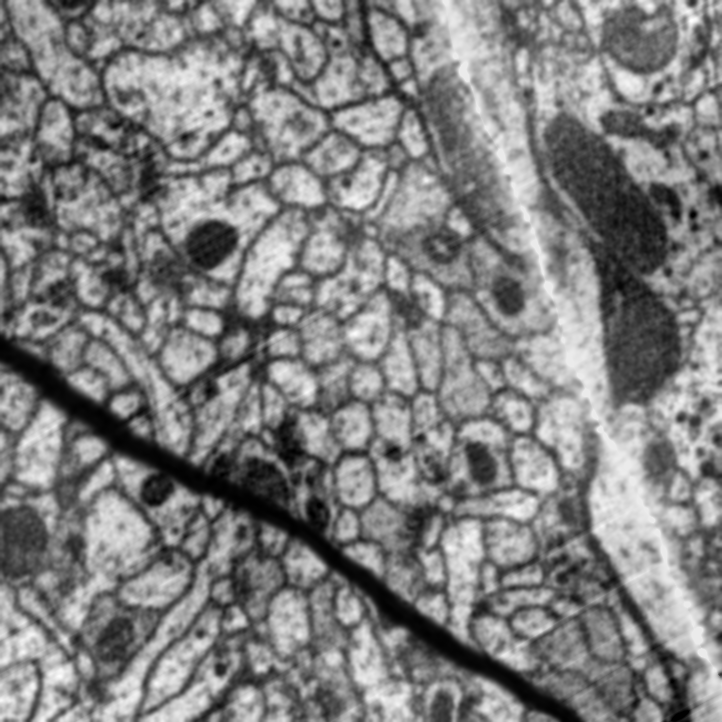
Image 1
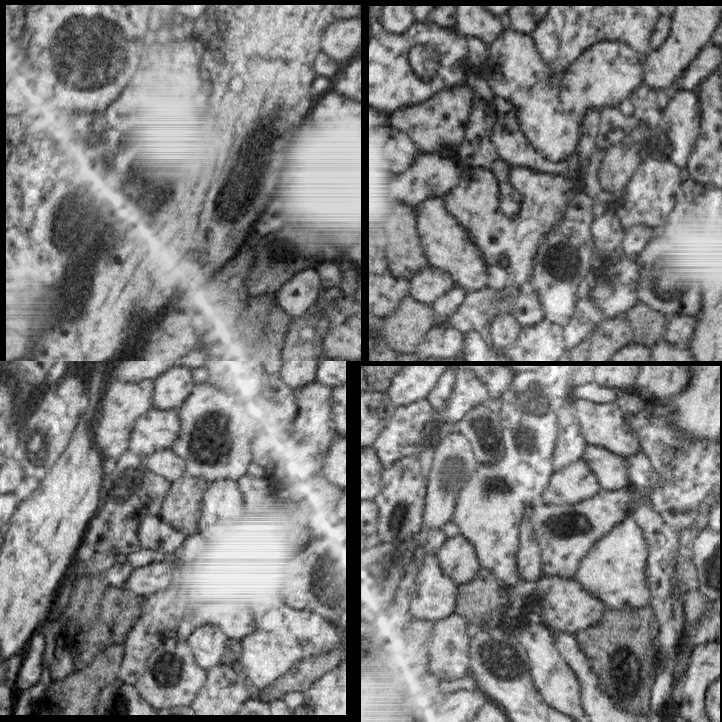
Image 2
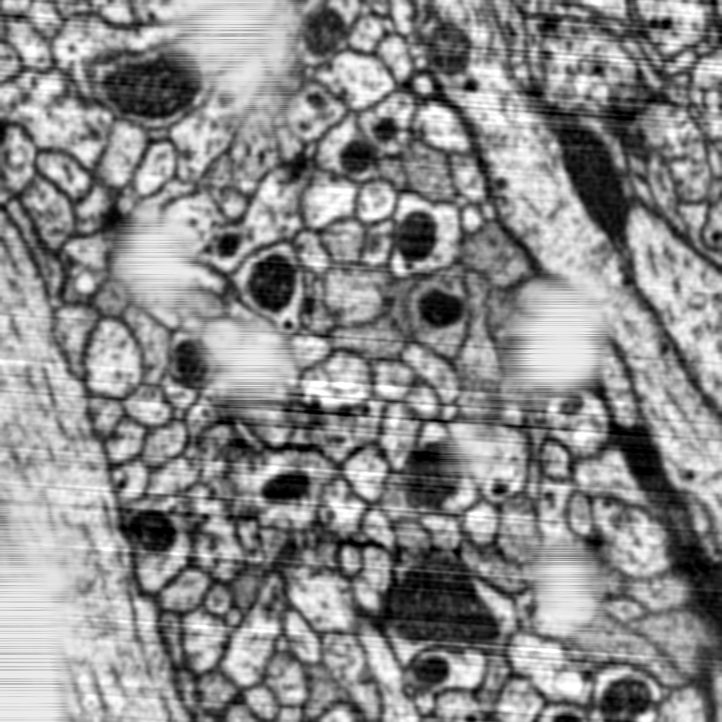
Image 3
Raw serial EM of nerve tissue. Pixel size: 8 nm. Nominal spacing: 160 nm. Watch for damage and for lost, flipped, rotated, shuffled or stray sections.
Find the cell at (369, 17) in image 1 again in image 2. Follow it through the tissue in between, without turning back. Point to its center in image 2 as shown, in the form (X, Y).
(340, 41)

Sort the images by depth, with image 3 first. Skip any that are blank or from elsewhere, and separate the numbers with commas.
3, 2, 1

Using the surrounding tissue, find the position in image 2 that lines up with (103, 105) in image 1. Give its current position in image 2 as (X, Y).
(626, 99)

